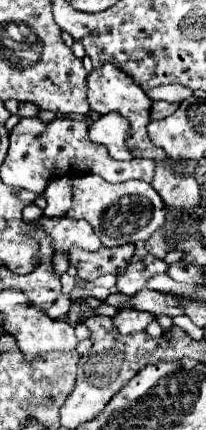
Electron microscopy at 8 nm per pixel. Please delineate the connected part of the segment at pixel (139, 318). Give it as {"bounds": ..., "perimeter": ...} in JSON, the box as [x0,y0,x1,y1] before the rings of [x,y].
{"bounds":[111,309,153,333],"perimeter":[[[119,309],[117,315],[111,317],[113,325],[123,333],[137,333],[137,331],[145,331],[147,325],[153,321],[153,315],[147,315],[145,311],[137,311],[137,309]]]}

